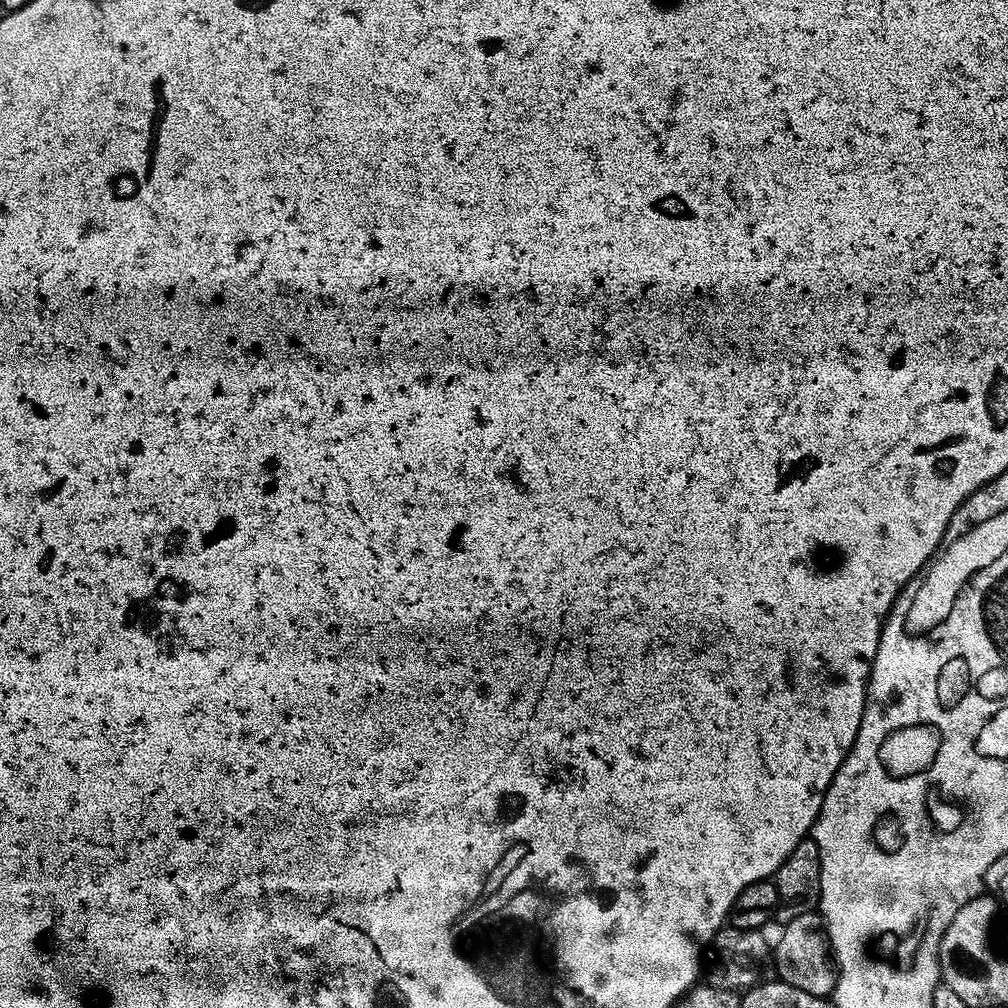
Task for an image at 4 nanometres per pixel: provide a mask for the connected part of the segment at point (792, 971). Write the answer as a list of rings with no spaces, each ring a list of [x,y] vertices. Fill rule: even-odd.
[[[804,910],[784,928],[780,941],[774,944],[774,972],[779,979],[790,986],[798,986],[798,990],[806,990],[815,996],[831,997],[836,990],[836,977],[838,969],[834,963],[834,953],[826,931],[826,921],[819,911]]]

